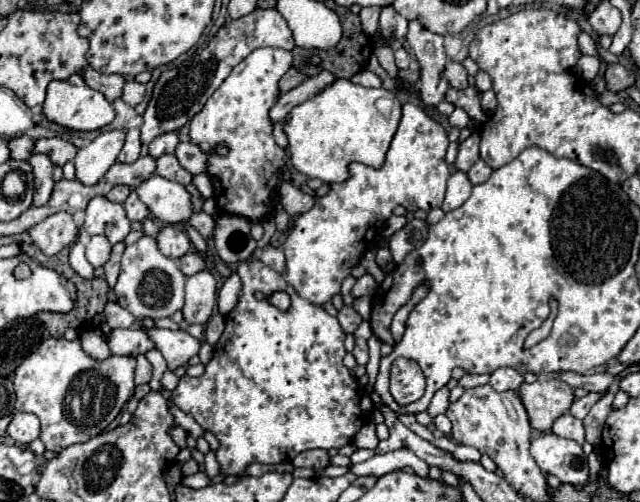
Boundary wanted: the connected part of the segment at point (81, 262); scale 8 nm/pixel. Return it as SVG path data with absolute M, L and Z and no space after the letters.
M77 241L71 247L71 251L69 251L69 265L71 265L71 269L75 273L79 273L85 279L93 279L95 277L91 263L85 259L85 245L83 245L83 241Z

